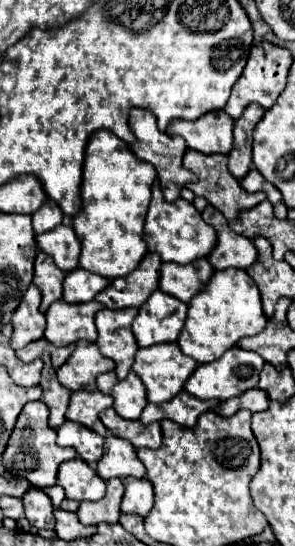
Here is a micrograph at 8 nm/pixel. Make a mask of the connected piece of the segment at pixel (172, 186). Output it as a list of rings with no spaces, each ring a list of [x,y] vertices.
[[[131,109],[129,125],[131,125],[131,131],[137,137],[137,141],[131,145],[131,153],[137,159],[147,161],[147,163],[151,163],[155,167],[157,179],[161,183],[165,199],[167,201],[175,201],[179,197],[181,189],[185,187],[185,183],[193,179],[193,173],[183,167],[183,155],[187,151],[187,143],[183,141],[183,137],[173,137],[173,135],[167,135],[167,133],[159,131],[155,115],[151,111],[147,111],[147,109]]]

